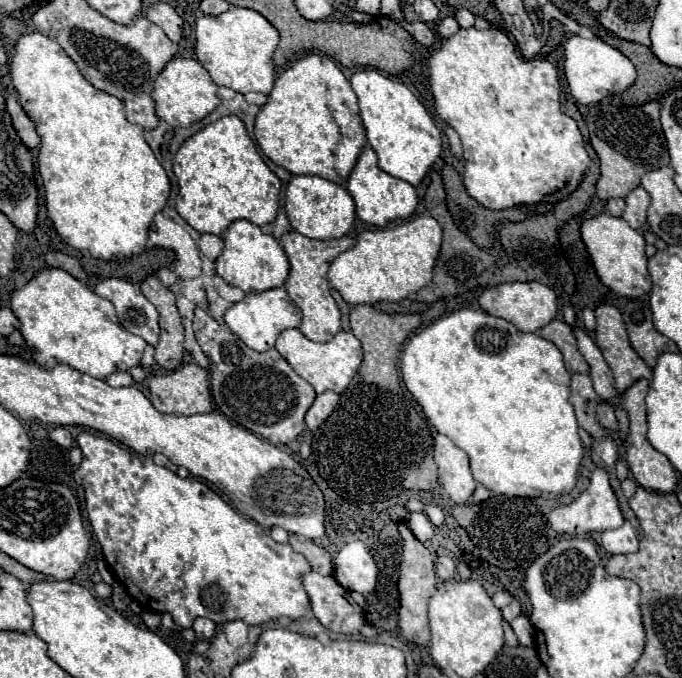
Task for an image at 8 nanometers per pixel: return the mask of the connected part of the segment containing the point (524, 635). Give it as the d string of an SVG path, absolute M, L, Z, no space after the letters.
M519 615L511 623L511 627L513 627L513 631L515 631L517 639L519 639L519 645L533 647L533 635L535 635L535 631L533 631L533 627L531 627L531 623L529 623L529 619L525 615Z

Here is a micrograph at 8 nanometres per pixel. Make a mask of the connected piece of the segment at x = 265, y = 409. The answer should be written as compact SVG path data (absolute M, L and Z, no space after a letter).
M195 309L193 329L203 353L209 357L211 393L221 413L273 445L293 441L305 429L303 417L315 399L315 389L291 369L277 349L265 353L249 349L227 325L217 323L201 309Z

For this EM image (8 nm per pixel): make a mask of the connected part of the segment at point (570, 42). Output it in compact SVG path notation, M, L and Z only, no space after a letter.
M573 35L565 41L563 73L565 73L573 99L583 105L597 103L607 95L625 91L629 85L633 85L635 75L637 75L633 63L621 51L609 47L601 39L583 39L579 35Z

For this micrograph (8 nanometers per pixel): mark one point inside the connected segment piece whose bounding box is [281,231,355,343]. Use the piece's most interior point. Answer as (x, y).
(307, 286)

